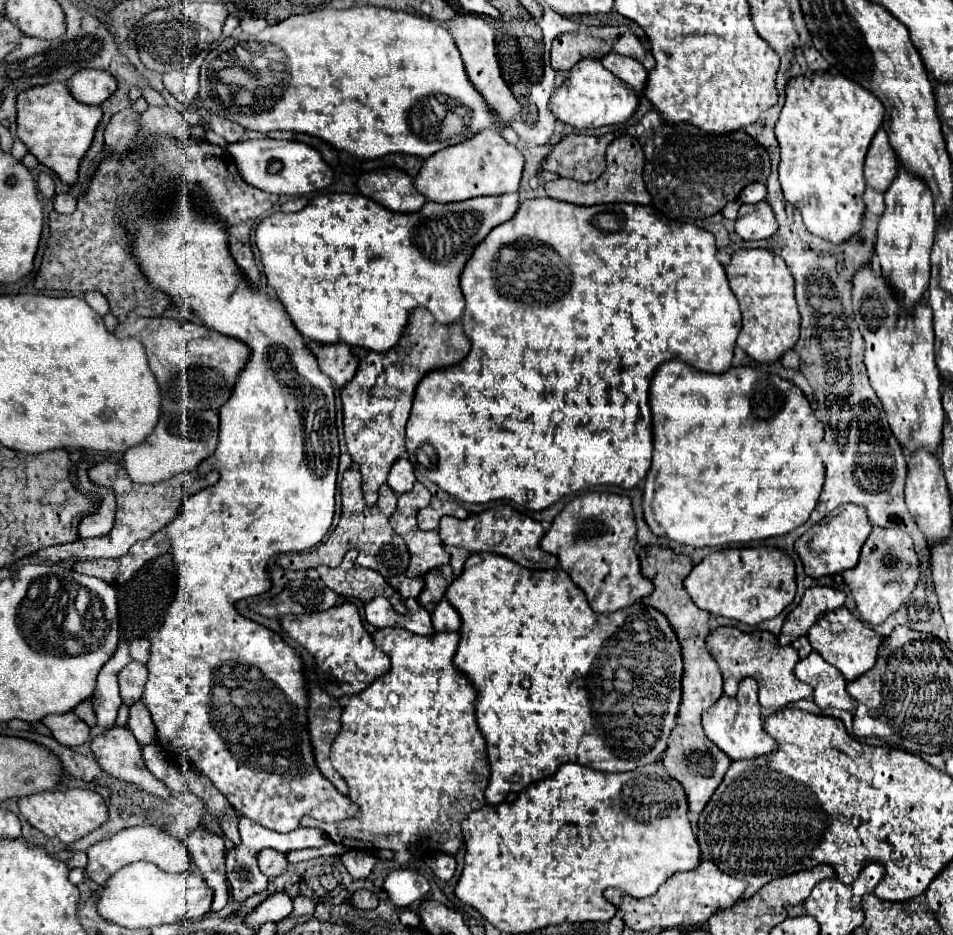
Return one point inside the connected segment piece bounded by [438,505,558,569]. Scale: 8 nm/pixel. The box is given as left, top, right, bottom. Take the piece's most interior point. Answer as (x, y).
(502, 530)

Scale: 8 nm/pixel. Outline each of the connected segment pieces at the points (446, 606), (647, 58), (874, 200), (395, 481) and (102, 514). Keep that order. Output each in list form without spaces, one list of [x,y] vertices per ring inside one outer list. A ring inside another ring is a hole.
[[[442,599],[432,611],[432,627],[434,631],[456,631],[460,627],[458,613],[450,607],[450,603],[446,603],[446,599]]]
[[[620,37],[618,43],[614,43],[614,51],[620,53],[620,55],[628,55],[628,57],[640,61],[648,71],[656,65],[652,53],[648,53],[636,37]]]
[[[872,187],[866,189],[866,195],[864,195],[864,203],[868,207],[870,213],[876,213],[876,215],[882,215],[884,213],[884,195]]]
[[[398,459],[394,461],[390,473],[388,473],[388,485],[400,495],[400,493],[406,493],[406,491],[412,491],[414,487],[414,469],[412,469],[412,463],[408,459]]]
[[[90,485],[86,489],[92,489],[96,495],[102,497],[100,507],[96,513],[88,515],[82,519],[80,523],[80,537],[102,537],[112,529],[112,521],[114,521],[114,511],[116,511],[116,499],[114,499],[114,491],[108,487],[98,487],[98,485]]]

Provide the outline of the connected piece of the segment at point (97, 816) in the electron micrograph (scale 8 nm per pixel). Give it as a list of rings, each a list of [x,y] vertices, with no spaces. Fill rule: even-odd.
[[[66,789],[66,791],[36,793],[36,795],[18,799],[18,807],[20,807],[20,813],[24,815],[24,819],[32,827],[40,829],[50,839],[58,837],[66,845],[82,839],[84,835],[88,835],[90,831],[98,829],[100,825],[104,825],[108,821],[106,801],[96,791],[88,791],[88,789]]]

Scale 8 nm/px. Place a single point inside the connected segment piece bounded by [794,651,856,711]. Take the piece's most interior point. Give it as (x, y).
(829, 684)

